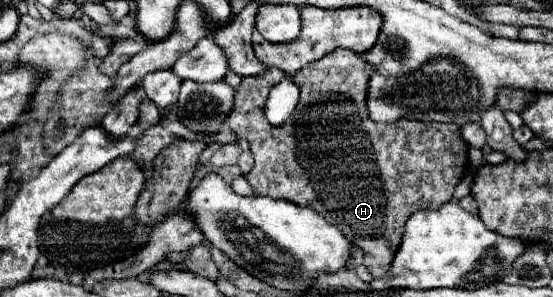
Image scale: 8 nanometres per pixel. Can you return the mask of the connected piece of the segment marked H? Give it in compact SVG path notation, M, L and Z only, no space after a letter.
M334 50L330 54L326 54L322 60L316 60L312 64L306 64L296 76L292 76L292 80L296 82L296 86L300 88L300 100L296 110L292 112L292 116L280 124L280 126L272 126L266 118L264 118L264 104L268 100L268 92L284 78L284 72L280 68L266 68L262 74L258 76L250 76L246 80L240 82L240 86L236 88L236 102L234 102L234 110L228 118L228 124L232 128L232 132L236 132L240 138L246 138L250 142L250 152L256 160L254 168L246 174L246 180L250 182L250 186L262 194L262 196L270 196L270 198L284 198L290 200L298 206L312 206L316 212L320 212L328 222L332 222L352 244L356 244L358 248L364 250L364 266L368 268L368 272L374 278L382 278L388 272L388 266L392 266L392 254L396 254L398 246L400 246L400 238L404 234L404 224L408 222L408 218L420 210L432 210L432 208L440 208L442 204L452 200L454 188L460 182L460 178L464 176L464 172L468 170L468 144L464 142L464 138L460 136L460 128L456 124L440 124L440 122L416 122L416 120L406 120L400 118L392 124L378 124L372 122L368 118L368 110L366 110L366 88L368 88L368 78L372 74L372 66L366 64L358 54L350 52L350 50Z

